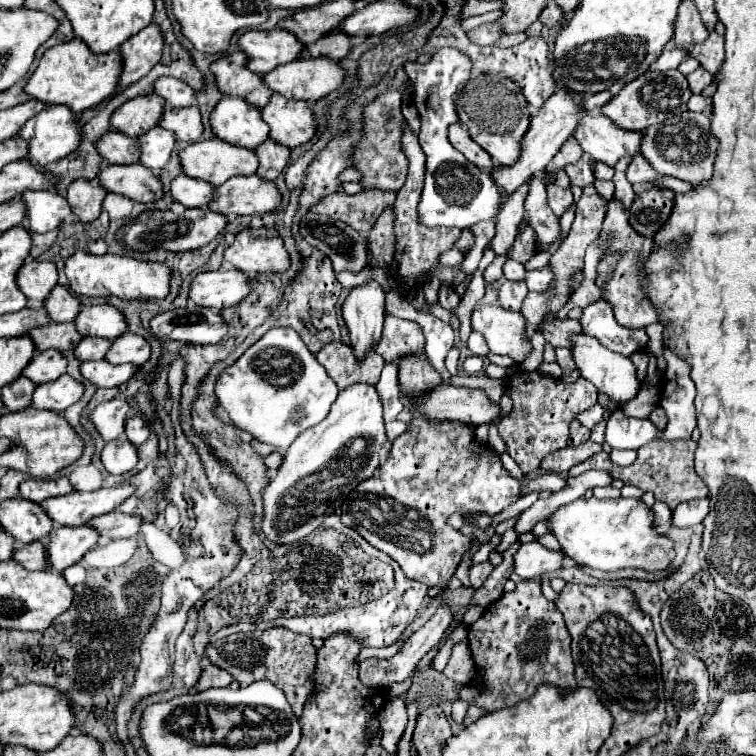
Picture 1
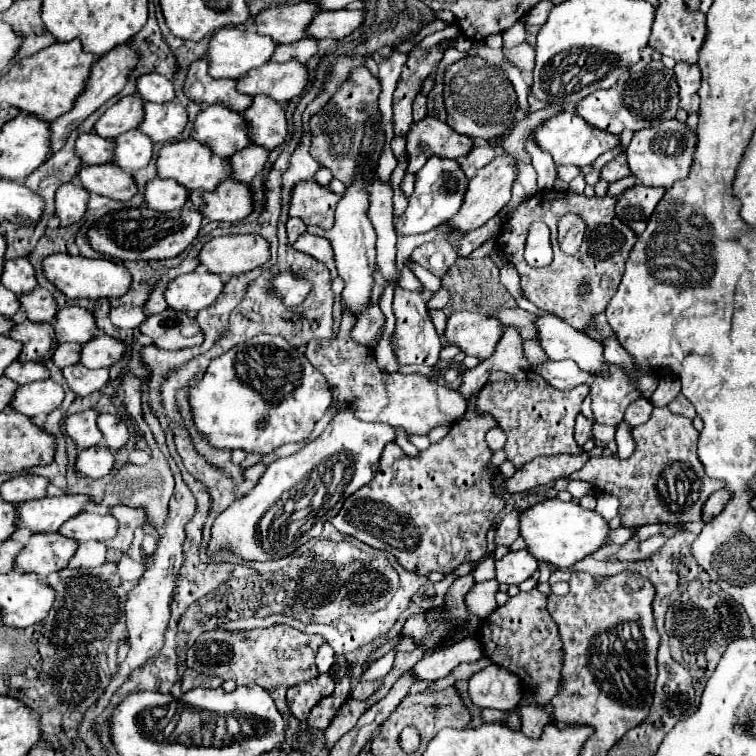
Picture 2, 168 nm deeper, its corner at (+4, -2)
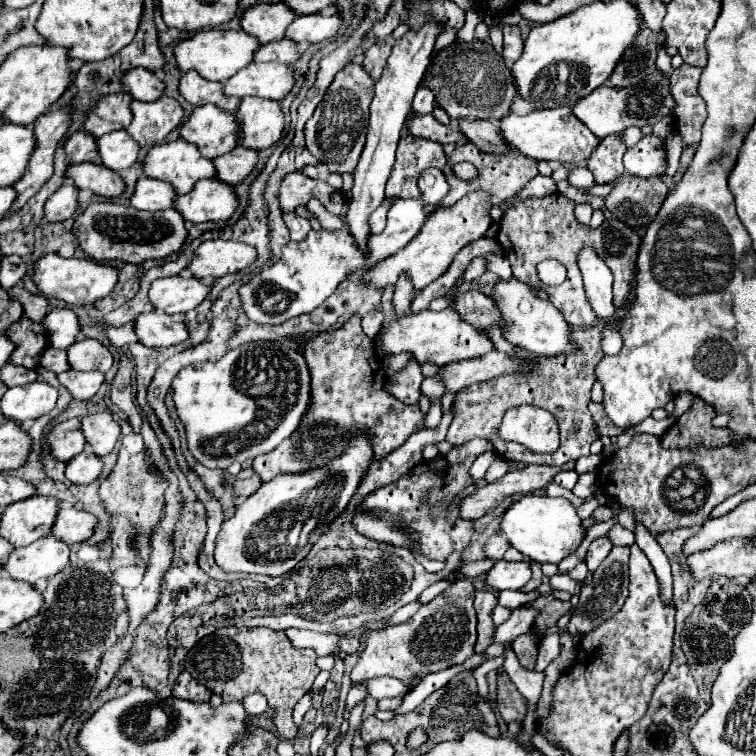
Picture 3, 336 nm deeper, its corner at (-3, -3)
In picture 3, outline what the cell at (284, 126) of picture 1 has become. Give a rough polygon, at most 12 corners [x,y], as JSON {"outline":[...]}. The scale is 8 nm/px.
{"outline":[[242,98],[240,146],[264,150],[282,138],[280,102]]}

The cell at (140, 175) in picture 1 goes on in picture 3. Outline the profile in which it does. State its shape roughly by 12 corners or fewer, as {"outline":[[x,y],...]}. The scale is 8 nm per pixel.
{"outline":[[72,164],[68,178],[78,188],[116,198],[126,188],[102,164]]}

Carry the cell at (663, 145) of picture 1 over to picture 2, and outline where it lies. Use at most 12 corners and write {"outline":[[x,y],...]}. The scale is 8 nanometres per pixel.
{"outline":[[675,119],[627,147],[633,177],[671,187],[687,177],[697,135]]}

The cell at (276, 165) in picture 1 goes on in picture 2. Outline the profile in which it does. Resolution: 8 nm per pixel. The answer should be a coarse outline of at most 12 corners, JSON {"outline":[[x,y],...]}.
{"outline":[[249,145],[229,157],[231,175],[249,183],[265,167],[267,149]]}

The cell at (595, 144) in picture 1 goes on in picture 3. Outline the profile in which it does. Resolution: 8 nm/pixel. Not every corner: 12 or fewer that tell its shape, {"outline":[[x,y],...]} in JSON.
{"outline":[[568,106],[502,118],[534,160],[586,164],[596,138]]}

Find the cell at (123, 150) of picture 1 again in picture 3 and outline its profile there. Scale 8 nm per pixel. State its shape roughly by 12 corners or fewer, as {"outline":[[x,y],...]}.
{"outline":[[74,132],[66,156],[74,164],[100,162],[96,138]]}

